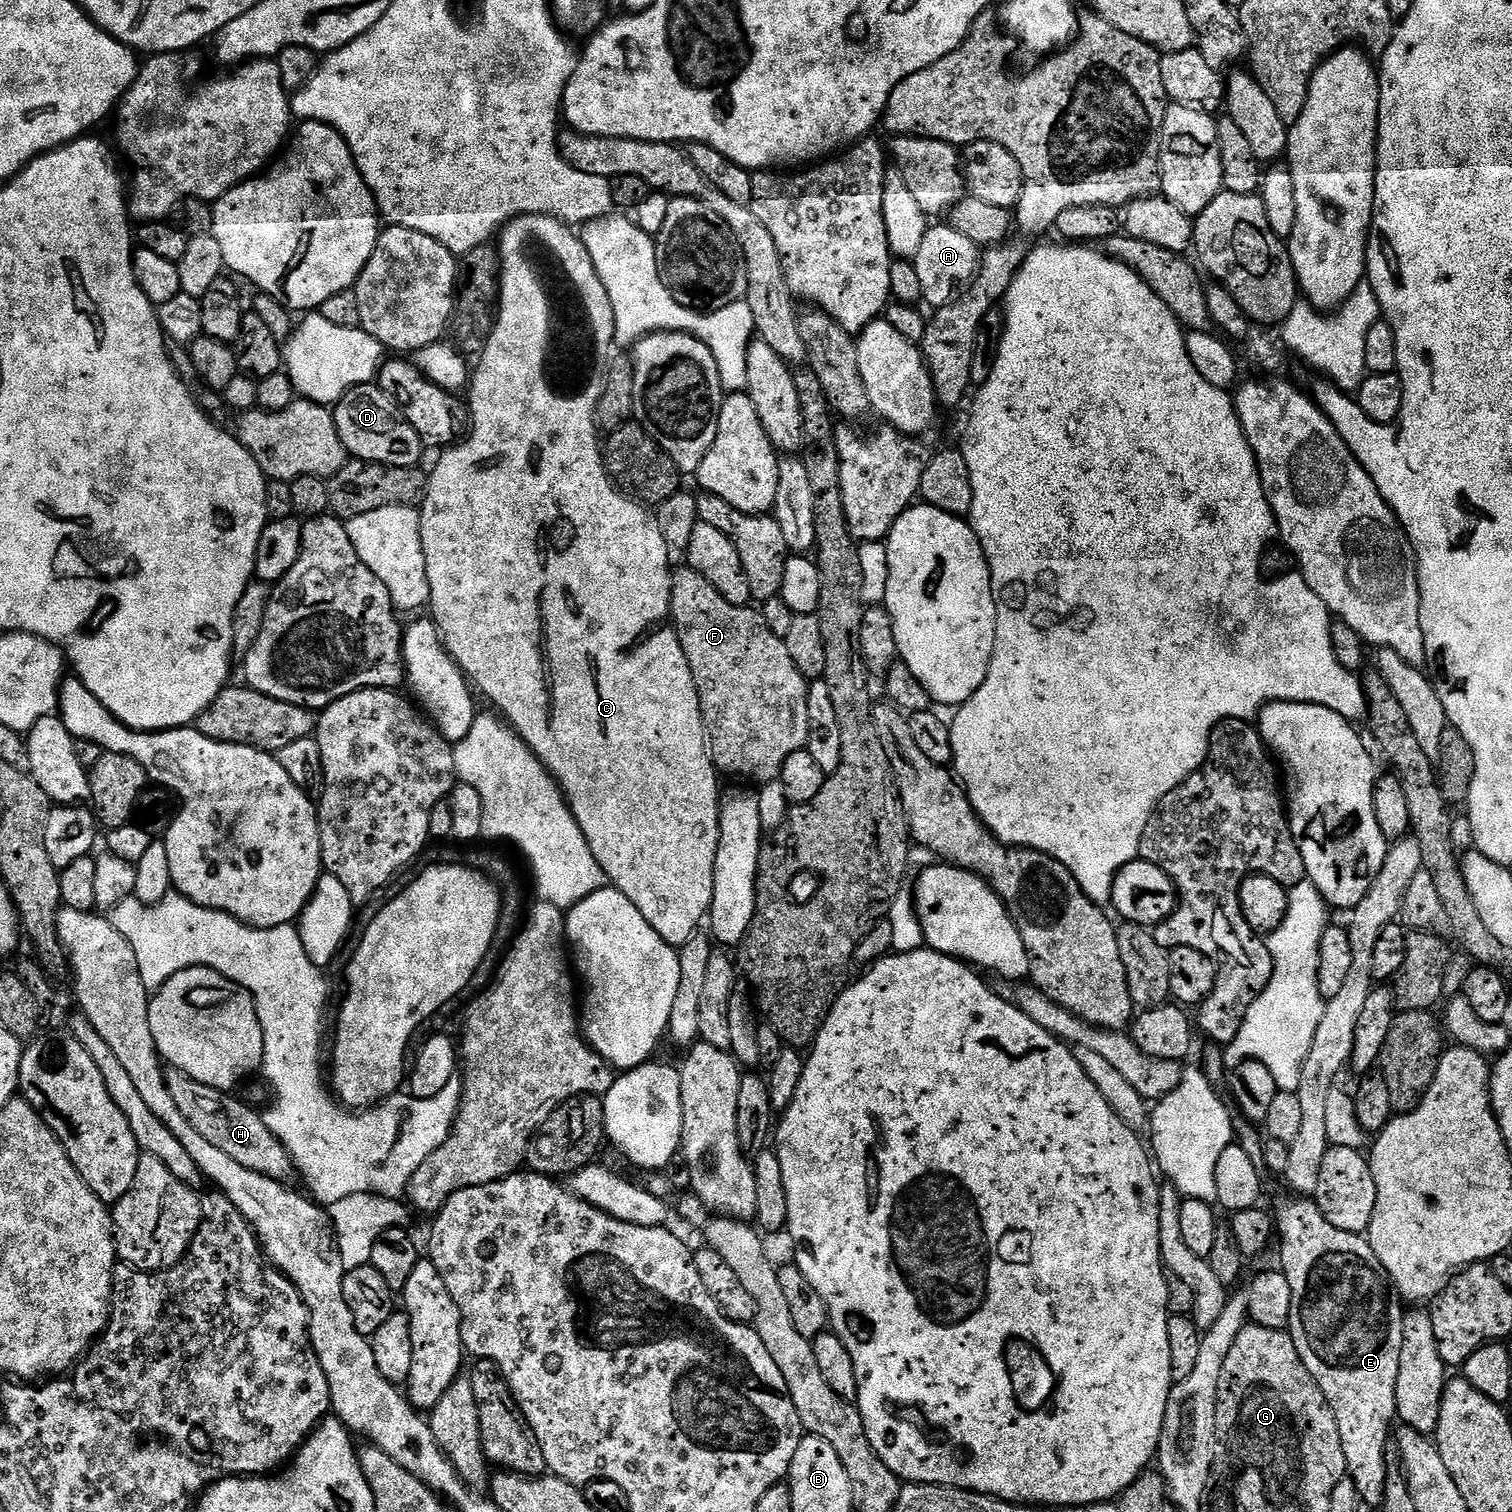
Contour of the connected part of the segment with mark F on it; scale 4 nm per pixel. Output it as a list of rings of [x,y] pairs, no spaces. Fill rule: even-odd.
[[[687,566],[677,567],[672,577],[671,623],[674,625],[678,638],[682,642],[682,650],[686,654],[686,662],[690,662],[690,670],[694,674],[694,686],[698,686],[698,698],[702,706],[704,731],[708,733],[708,747],[712,754],[713,764],[725,777],[727,777],[726,775],[741,776],[744,780],[757,780],[757,785],[760,786],[769,784],[772,780],[779,780],[780,771],[786,762],[786,758],[790,758],[790,754],[795,752],[805,751],[808,747],[808,735],[810,734],[810,717],[807,709],[808,702],[806,702],[810,681],[802,674],[802,670],[798,670],[798,666],[794,666],[794,661],[790,658],[790,650],[786,650],[784,645],[784,638],[777,636],[770,630],[766,624],[766,618],[763,617],[760,610],[752,606],[743,608],[726,602],[726,598],[722,598],[722,594],[718,594],[718,590],[714,590],[714,586],[710,586],[710,582],[706,582],[706,578],[702,578],[702,574],[698,574]]]

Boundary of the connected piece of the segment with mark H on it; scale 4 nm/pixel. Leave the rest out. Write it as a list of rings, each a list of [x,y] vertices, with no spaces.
[[[169,1067],[164,1077],[170,1098],[174,1098],[186,1122],[190,1122],[190,1126],[194,1126],[206,1142],[211,1142],[217,1150],[222,1150],[222,1154],[234,1158],[234,1162],[246,1166],[246,1170],[254,1170],[271,1180],[291,1181],[291,1176],[294,1176],[292,1155],[274,1134],[270,1134],[263,1115],[253,1105],[241,1097],[240,1101],[232,1092],[219,1092],[216,1088],[202,1086],[202,1082],[194,1082],[194,1078],[182,1074],[182,1070],[177,1068]]]

